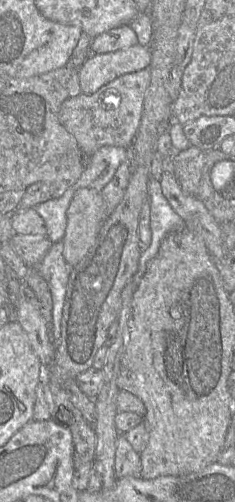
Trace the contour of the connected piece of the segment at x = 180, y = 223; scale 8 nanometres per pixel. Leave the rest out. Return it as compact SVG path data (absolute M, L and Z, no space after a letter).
M151 176L148 179L148 200L150 202L151 242L141 253L138 270L132 277L137 288L150 260L158 253L161 241L167 234L187 228L182 217L175 212L164 196L160 180Z

